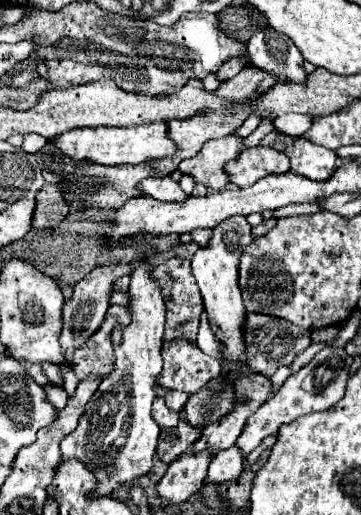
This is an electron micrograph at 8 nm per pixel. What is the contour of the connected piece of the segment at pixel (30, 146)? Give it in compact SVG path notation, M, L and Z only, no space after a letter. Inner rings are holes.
M27 134L21 148L23 148L25 152L29 152L29 154L37 154L45 144L47 144L47 140L45 140L43 136L39 136L39 134Z

